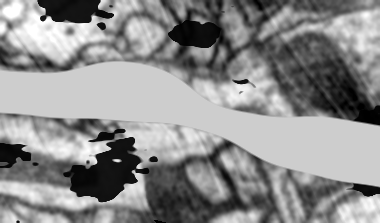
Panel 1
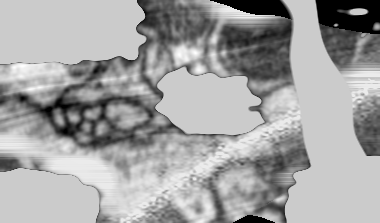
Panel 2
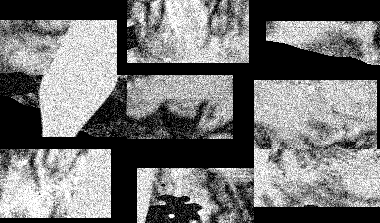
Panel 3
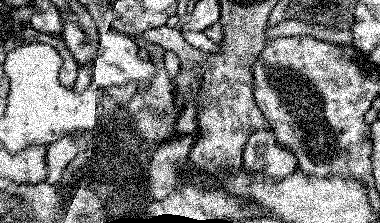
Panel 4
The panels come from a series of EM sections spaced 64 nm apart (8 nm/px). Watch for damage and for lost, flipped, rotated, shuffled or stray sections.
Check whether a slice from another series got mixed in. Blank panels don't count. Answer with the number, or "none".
none

